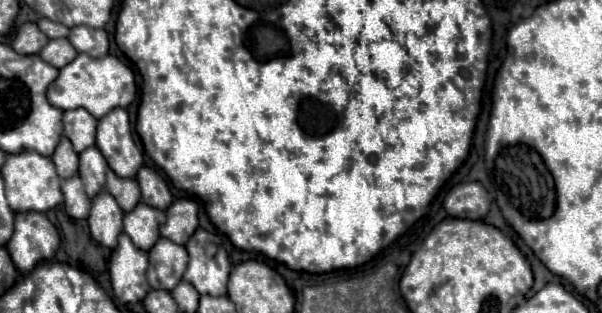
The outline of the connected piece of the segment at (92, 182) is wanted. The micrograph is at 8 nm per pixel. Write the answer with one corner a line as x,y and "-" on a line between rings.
90,146
84,152
80,152
80,170
78,170
78,174
84,182
86,194
90,198
96,196
104,188
106,170
108,170
108,164
106,164
102,152
98,152
96,146

